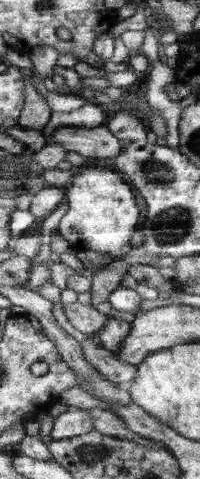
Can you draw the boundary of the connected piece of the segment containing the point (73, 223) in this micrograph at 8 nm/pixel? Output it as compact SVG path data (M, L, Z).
M91 161L83 165L65 188L68 210L61 218L58 226L59 234L71 244L73 250L93 250L105 257L105 253L113 257L127 255L131 251L129 242L133 235L133 227L139 225L141 209L135 201L131 185L123 183L121 173L108 168L101 162Z

